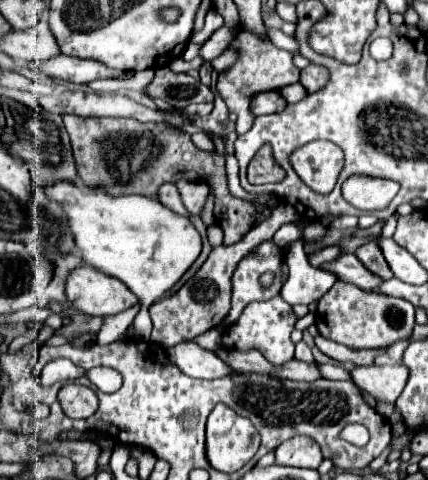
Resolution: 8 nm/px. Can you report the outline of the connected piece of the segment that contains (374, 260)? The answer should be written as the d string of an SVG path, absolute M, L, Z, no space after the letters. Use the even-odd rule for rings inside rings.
M376 238L370 240L370 242L366 242L366 244L362 244L354 254L358 256L358 260L362 260L362 264L370 272L378 274L382 280L390 280L394 276L392 270L390 270L390 266L386 264L386 258L382 256L382 250L378 248L378 240Z

